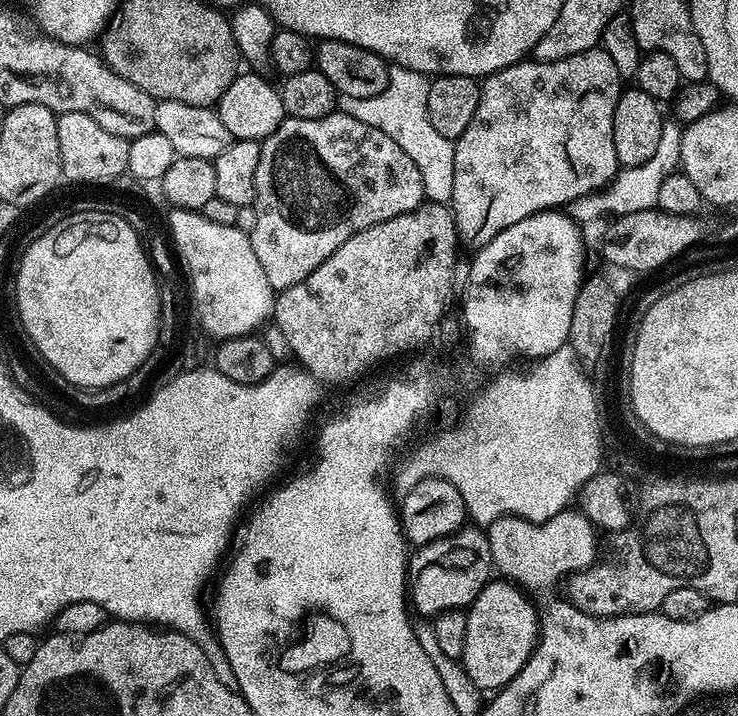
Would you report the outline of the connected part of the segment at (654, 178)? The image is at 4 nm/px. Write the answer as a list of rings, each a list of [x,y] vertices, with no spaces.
[[[664,121],[656,153],[648,162],[638,167],[619,169],[615,178],[605,188],[582,195],[574,203],[568,204],[567,215],[579,224],[586,224],[606,213],[610,213],[610,216],[625,216],[628,213],[640,213],[642,210],[655,207],[660,185],[669,171],[675,171],[679,167],[682,132],[683,127],[677,121]]]

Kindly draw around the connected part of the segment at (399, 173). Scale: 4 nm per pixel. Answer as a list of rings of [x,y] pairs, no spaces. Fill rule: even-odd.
[[[339,110],[331,112],[326,118],[321,120],[303,120],[302,118],[285,118],[260,145],[260,157],[258,158],[258,174],[256,175],[256,202],[257,222],[251,232],[254,255],[258,258],[258,263],[262,265],[262,270],[266,274],[266,282],[270,282],[273,290],[283,290],[302,282],[326,258],[330,258],[337,250],[354,234],[374,226],[378,222],[386,222],[390,218],[400,216],[403,212],[409,212],[422,203],[426,197],[422,186],[422,174],[418,174],[418,166],[414,166],[414,161],[398,146],[398,142],[393,142],[388,135],[382,134],[382,130],[374,130],[374,126],[366,126],[366,122],[358,122],[358,118],[350,118],[345,112]]]

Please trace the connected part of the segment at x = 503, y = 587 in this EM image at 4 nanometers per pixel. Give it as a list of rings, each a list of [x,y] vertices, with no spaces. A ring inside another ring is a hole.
[[[493,579],[480,591],[478,598],[469,604],[466,611],[466,640],[462,663],[470,682],[482,690],[499,690],[506,687],[522,670],[522,666],[532,657],[536,649],[538,637],[542,632],[542,624],[538,619],[538,608],[531,604],[529,597],[517,585],[503,579]]]

